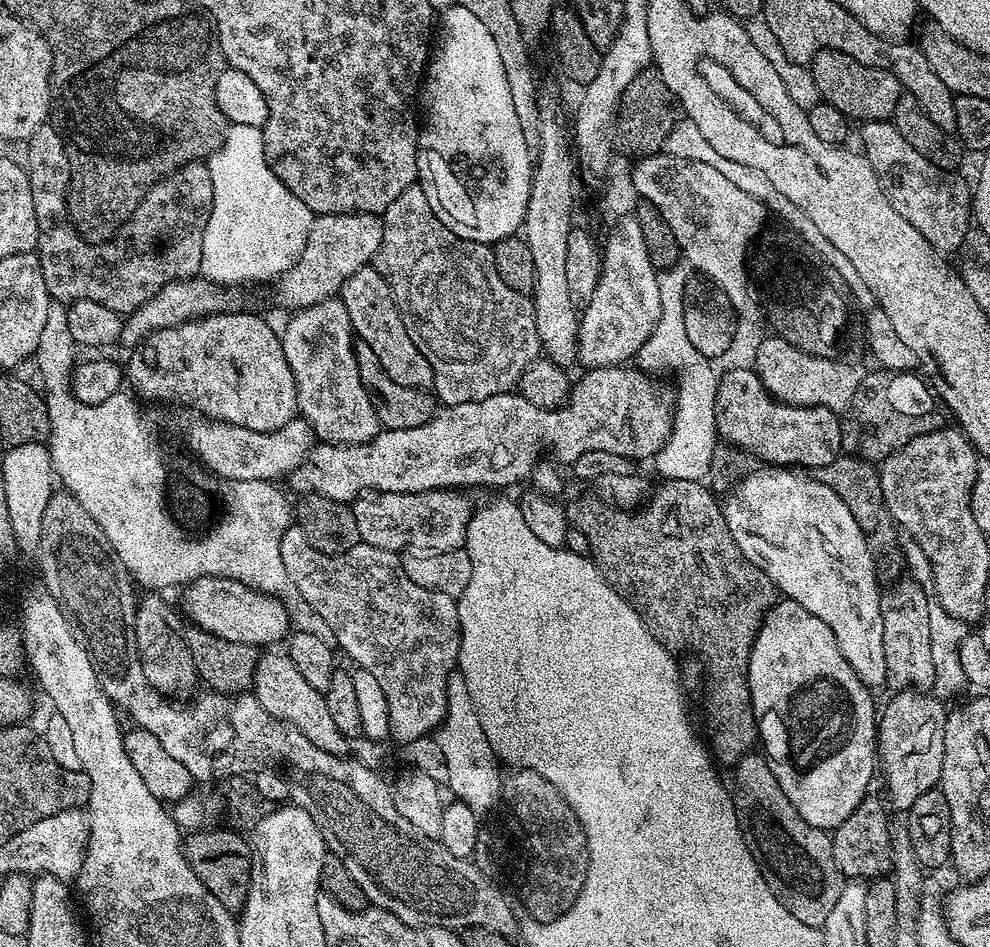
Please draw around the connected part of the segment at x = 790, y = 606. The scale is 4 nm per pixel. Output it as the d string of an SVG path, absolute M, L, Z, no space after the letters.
M787 598L777 599L776 603L764 613L764 621L760 624L758 634L754 638L754 646L750 650L750 662L748 663L748 685L750 686L750 698L752 699L752 709L758 721L758 740L762 747L763 755L768 757L770 770L774 770L774 778L778 778L778 786L786 790L786 798L794 802L794 810L810 822L810 826L818 826L825 830L835 830L862 802L864 797L869 795L872 784L872 775L875 777L878 772L878 745L876 743L876 733L878 731L878 707L872 702L873 693L865 684L860 681L858 674L842 658L842 650L838 650L838 642L834 638L834 630L822 622L822 618L814 618L810 610L798 606L798 602Z

